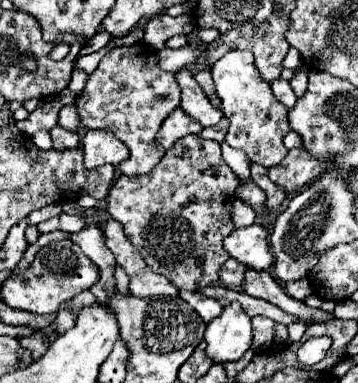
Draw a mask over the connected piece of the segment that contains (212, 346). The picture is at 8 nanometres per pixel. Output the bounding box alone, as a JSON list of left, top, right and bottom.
[205,303,251,365]

